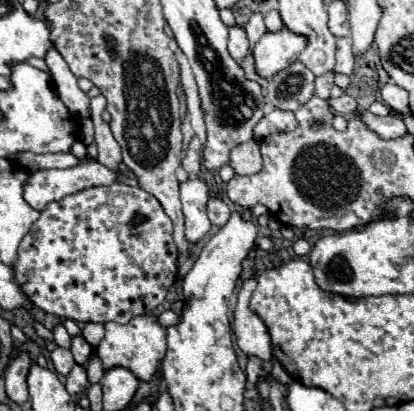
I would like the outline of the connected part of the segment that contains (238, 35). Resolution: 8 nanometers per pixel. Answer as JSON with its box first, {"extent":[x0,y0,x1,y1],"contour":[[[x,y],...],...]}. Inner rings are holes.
{"extent":[228,26,248,62],"contour":[[[234,26],[230,28],[230,40],[228,40],[228,50],[236,62],[242,62],[248,54],[248,38],[244,28]]]}

